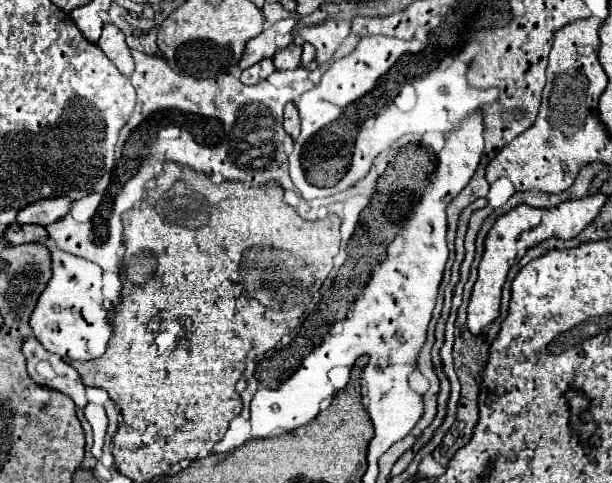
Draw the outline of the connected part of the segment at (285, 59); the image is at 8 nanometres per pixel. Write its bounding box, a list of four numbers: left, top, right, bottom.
[273,45,301,71]

